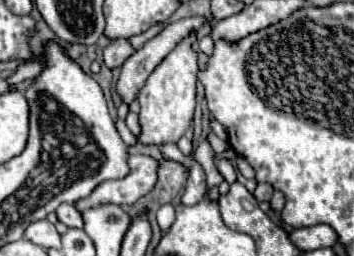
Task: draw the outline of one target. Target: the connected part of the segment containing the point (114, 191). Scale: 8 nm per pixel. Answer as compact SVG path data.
M128 156L130 174L122 180L106 180L94 192L74 202L76 210L98 208L98 204L134 204L156 184L158 162L152 156Z

